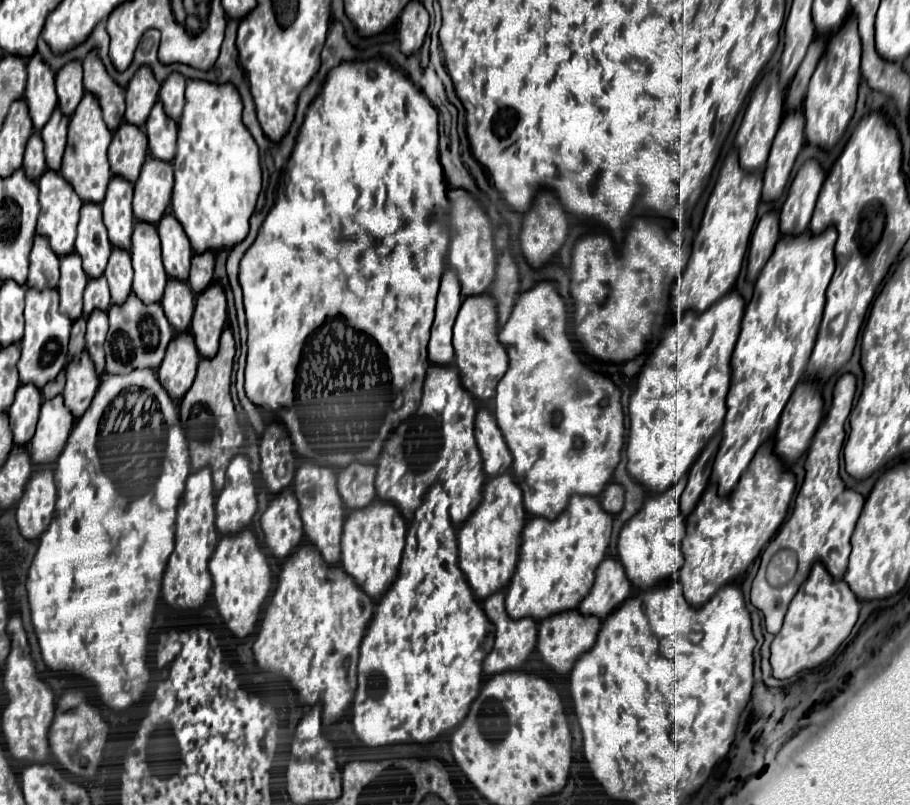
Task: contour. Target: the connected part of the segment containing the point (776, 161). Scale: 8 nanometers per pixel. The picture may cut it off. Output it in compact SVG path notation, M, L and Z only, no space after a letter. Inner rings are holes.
M795 110L783 118L783 124L775 136L775 144L771 148L771 156L765 166L765 184L763 184L763 200L777 200L791 176L795 158L803 148L803 112Z

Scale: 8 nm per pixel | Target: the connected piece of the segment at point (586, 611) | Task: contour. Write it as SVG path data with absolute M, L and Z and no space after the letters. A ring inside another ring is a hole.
M607 558L599 564L595 584L589 596L581 602L579 612L583 616L597 616L599 620L605 620L631 596L631 592L633 588L623 572L623 566L617 560Z

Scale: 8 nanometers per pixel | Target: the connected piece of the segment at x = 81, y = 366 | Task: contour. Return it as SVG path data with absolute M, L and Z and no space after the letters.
M83 352L83 360L79 364L67 364L67 384L63 392L65 406L71 410L75 420L83 416L83 412L91 406L91 400L99 388L99 376L87 352Z

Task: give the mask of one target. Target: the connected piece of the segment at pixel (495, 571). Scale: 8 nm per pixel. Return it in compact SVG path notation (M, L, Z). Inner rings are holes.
M509 474L489 478L483 488L483 500L479 508L467 518L459 528L459 568L463 570L477 600L501 592L509 586L515 574L521 546L521 532L527 522L527 512L523 508L521 488Z

